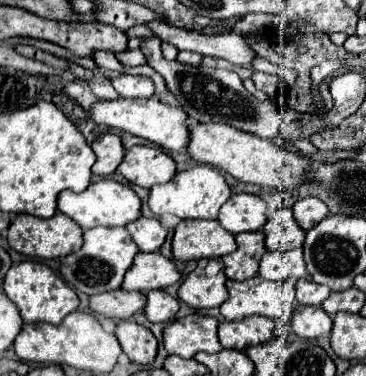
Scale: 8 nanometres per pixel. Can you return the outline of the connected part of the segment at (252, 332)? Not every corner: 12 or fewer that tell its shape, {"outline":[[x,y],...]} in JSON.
{"outline":[[263,315],[219,323],[219,341],[245,351],[269,341],[273,321]]}

